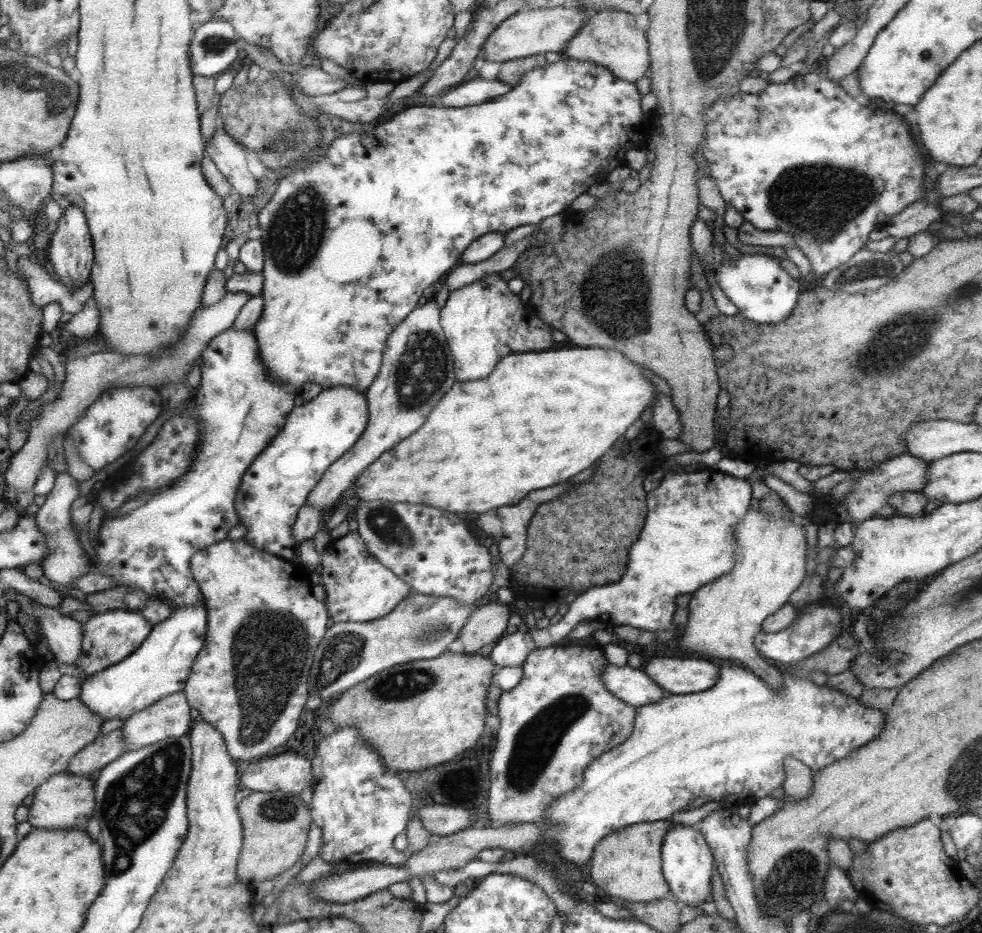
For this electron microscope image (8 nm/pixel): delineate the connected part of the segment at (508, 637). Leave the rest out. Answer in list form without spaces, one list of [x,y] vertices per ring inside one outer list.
[[[511,629],[496,641],[488,657],[499,668],[519,665],[535,648],[536,642],[533,642],[532,635],[528,631]]]

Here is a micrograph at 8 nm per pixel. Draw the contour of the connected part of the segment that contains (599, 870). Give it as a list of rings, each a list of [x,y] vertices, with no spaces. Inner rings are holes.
[[[669,819],[655,822],[639,822],[624,826],[607,837],[600,838],[592,850],[589,878],[604,894],[616,900],[647,903],[663,899],[668,883],[663,875],[660,859],[661,845],[673,822]]]

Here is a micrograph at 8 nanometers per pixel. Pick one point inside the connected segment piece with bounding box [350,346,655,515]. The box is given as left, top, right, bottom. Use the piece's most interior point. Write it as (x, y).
(540, 418)

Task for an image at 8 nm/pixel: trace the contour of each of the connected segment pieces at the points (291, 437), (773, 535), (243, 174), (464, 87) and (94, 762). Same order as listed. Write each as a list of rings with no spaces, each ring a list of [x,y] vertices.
[[[353,386],[321,389],[315,398],[293,409],[277,440],[257,458],[241,482],[236,509],[248,531],[242,539],[279,558],[297,560],[299,543],[293,536],[293,528],[299,513],[328,467],[359,440],[367,420],[367,397]]]
[[[749,508],[743,521],[735,527],[736,560],[733,568],[723,577],[709,582],[707,586],[701,586],[697,594],[691,594],[689,598],[689,616],[687,624],[681,630],[677,638],[677,650],[685,654],[697,654],[697,656],[713,656],[713,660],[739,660],[746,669],[753,674],[760,675],[773,690],[779,690],[779,672],[767,672],[769,666],[763,662],[763,658],[755,650],[755,638],[766,616],[773,614],[775,610],[787,603],[789,594],[801,584],[805,576],[805,538],[803,538],[801,524],[791,523],[791,517],[771,517],[768,512],[760,508]]]
[[[218,125],[215,135],[207,141],[206,150],[207,156],[215,161],[219,170],[243,199],[257,194],[259,182],[249,170],[247,156],[239,143],[225,131],[225,126]]]
[[[471,75],[464,84],[457,84],[440,99],[443,107],[461,108],[493,101],[502,94],[507,94],[511,89],[512,86],[497,79],[485,80]]]
[[[123,727],[99,736],[73,757],[67,772],[88,777],[89,774],[104,769],[111,762],[121,758],[128,751]]]

